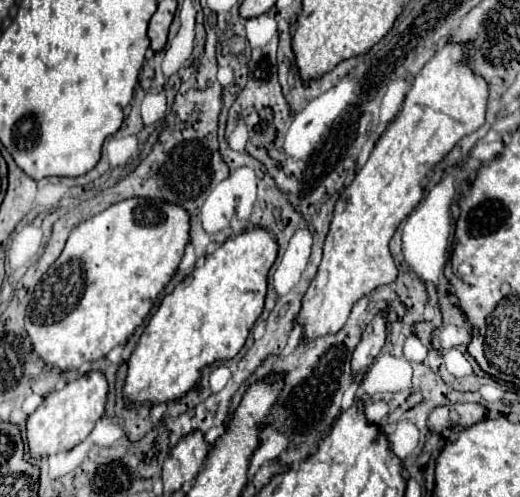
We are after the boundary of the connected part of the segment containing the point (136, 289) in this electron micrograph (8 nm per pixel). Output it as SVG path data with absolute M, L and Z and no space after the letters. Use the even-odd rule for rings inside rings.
M147 197L119 201L79 223L27 307L25 327L39 357L67 371L125 343L175 275L189 243L189 227L189 213L181 205Z

